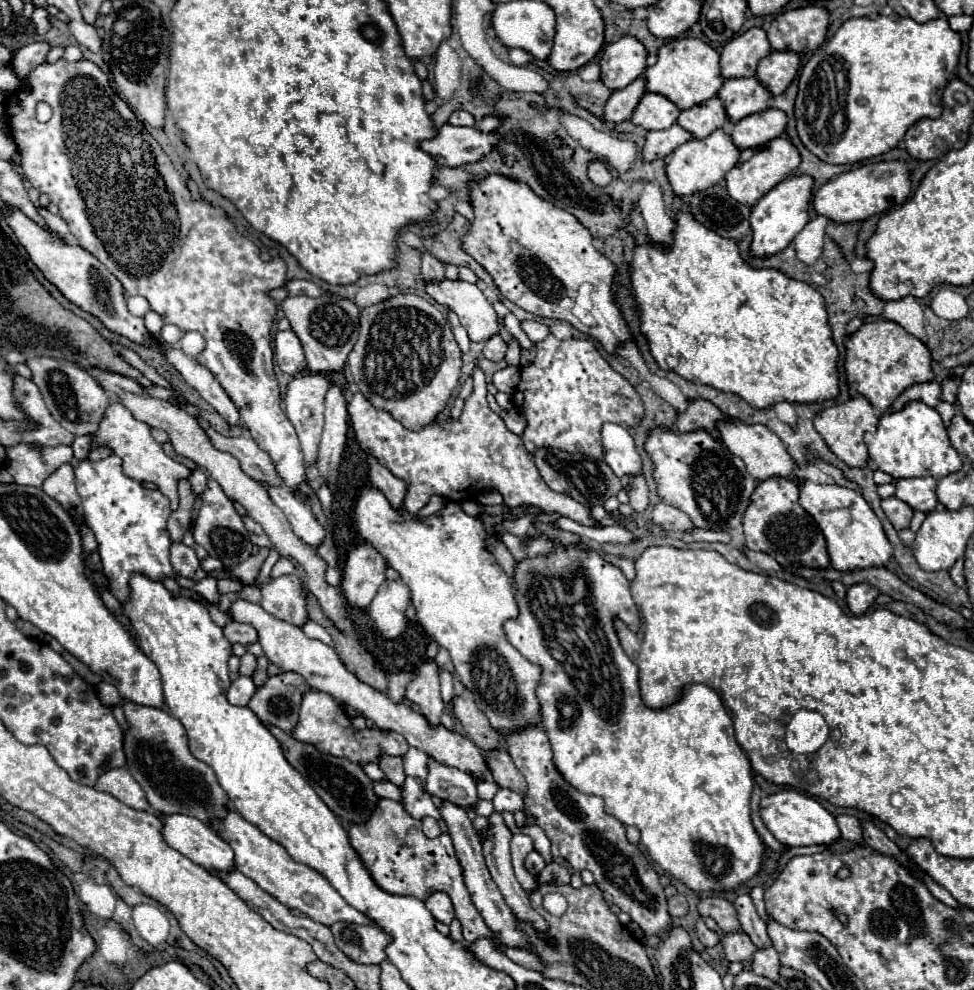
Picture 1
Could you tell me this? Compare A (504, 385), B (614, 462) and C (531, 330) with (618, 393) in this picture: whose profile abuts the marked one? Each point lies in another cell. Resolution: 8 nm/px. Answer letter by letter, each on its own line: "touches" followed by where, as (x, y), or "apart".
A: touches (519, 381)
B: touches (600, 433)
C: touches (543, 338)

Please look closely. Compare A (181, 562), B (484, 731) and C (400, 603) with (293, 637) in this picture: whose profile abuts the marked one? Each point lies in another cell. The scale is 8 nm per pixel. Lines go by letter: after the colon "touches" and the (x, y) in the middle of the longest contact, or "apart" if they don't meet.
A: apart
B: touches (475, 744)
C: apart

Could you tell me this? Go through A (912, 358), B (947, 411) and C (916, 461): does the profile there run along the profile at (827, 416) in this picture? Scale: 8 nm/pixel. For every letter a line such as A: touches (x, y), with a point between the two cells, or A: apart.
A: touches (870, 403)
B: apart
C: touches (865, 442)

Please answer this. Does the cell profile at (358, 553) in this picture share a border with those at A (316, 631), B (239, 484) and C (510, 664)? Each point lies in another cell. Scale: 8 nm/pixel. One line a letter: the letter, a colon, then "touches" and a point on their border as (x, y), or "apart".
A: apart
B: touches (343, 597)
C: touches (377, 551)

